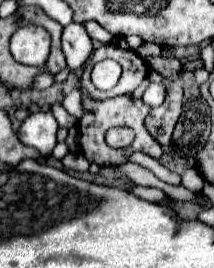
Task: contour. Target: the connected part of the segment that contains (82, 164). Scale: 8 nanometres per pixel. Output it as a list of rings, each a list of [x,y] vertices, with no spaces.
[[[69,154],[63,164],[69,168],[69,170],[77,170],[77,172],[85,172],[89,170],[89,162],[83,158],[83,154]]]

